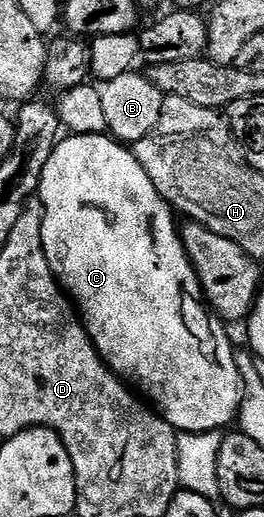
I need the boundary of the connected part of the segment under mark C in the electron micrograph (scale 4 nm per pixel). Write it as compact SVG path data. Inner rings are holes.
M69 134L57 142L50 161L46 161L46 169L42 173L38 192L38 202L44 206L42 245L46 253L46 261L57 283L70 296L90 341L96 346L96 352L103 357L110 370L131 384L155 408L160 418L165 419L176 428L177 432L209 432L227 428L229 426L227 423L231 419L233 422L239 416L240 403L244 400L244 382L236 360L237 348L232 347L232 339L228 336L229 328L225 326L220 316L213 312L204 298L204 290L200 288L198 273L186 253L184 242L180 239L178 222L176 223L177 216L167 201L160 196L158 189L154 189L154 181L146 177L146 169L138 165L135 154L125 144L107 134Z

